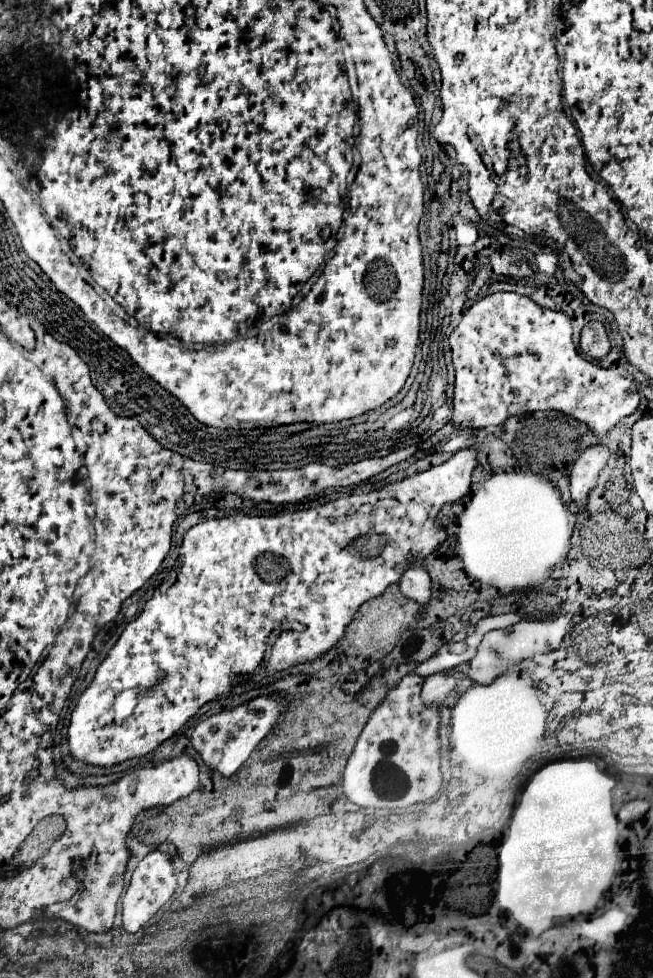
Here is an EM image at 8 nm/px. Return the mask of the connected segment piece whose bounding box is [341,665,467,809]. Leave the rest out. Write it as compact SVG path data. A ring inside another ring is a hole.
M461 665L449 675L445 675L445 671L433 673L425 677L425 681L419 675L409 673L387 691L385 699L369 715L369 721L365 723L343 771L341 791L351 803L373 809L405 809L437 795L443 781L439 771L437 739L439 709L431 705L443 705L449 691L467 677L465 671L467 665Z

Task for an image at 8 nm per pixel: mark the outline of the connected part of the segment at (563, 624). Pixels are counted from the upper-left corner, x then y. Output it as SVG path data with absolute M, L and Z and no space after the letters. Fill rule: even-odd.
M557 615L557 617L549 617L549 619L533 619L533 621L521 621L513 627L507 629L497 629L489 635L485 635L485 639L481 641L477 655L471 659L469 663L469 677L475 677L477 683L491 683L495 681L499 675L503 675L505 671L513 669L515 665L519 665L525 659L531 659L537 653L551 653L555 651L567 629L571 625L571 615Z

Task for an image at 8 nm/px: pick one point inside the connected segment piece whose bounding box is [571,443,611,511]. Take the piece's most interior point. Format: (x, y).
(585, 471)

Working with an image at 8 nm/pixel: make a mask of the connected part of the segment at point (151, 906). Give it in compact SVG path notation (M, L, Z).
M151 851L141 863L139 867L133 871L131 875L131 883L127 887L127 891L123 893L123 927L129 933L135 933L139 927L143 927L157 911L159 907L173 895L177 887L169 857L161 851Z

